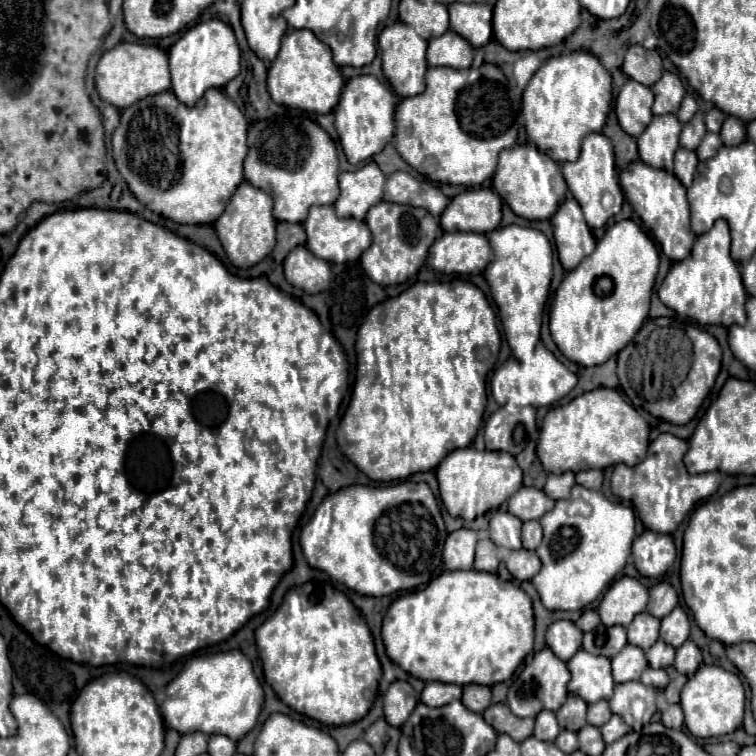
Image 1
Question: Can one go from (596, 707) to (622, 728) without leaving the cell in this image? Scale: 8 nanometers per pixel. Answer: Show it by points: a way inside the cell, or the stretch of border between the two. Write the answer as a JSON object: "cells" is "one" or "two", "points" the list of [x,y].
{"cells":"two","points":[[599,728],[603,726],[604,723],[607,723],[608,719],[611,719],[611,716],[614,715]]}

